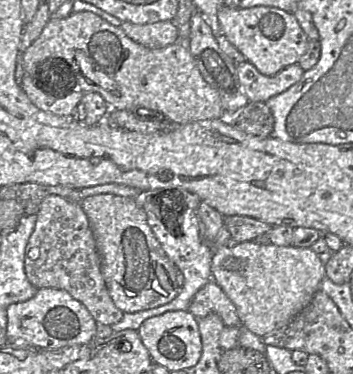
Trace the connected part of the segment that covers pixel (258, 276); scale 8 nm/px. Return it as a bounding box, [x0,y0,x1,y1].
[211,241,325,337]

